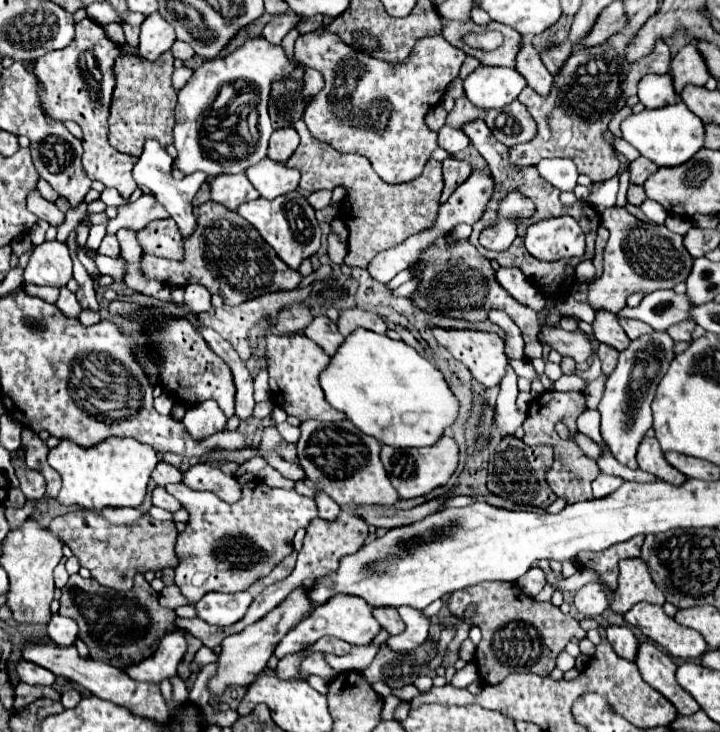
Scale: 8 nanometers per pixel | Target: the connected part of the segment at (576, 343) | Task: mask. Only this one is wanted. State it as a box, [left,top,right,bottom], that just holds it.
[539,326,599,362]

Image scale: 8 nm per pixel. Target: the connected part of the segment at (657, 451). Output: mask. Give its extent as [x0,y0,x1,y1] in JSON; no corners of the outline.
[637,438,687,486]

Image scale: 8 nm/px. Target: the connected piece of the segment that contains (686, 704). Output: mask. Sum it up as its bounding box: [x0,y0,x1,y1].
[635,642,699,716]

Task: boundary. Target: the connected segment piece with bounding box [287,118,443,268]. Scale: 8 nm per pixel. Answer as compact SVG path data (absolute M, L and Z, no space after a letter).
M303 118L293 124L301 136L301 144L295 154L287 160L289 168L297 168L301 172L301 188L315 192L315 190L333 190L335 186L345 188L345 198L341 202L341 220L349 230L347 238L347 266L363 268L363 262L371 262L383 248L399 246L413 234L419 234L435 224L439 212L439 198L443 192L443 176L441 176L441 162L429 160L423 168L423 174L413 182L403 184L387 184L383 182L375 170L371 168L369 160L357 154L343 154L331 148L329 144L319 142L307 130Z

